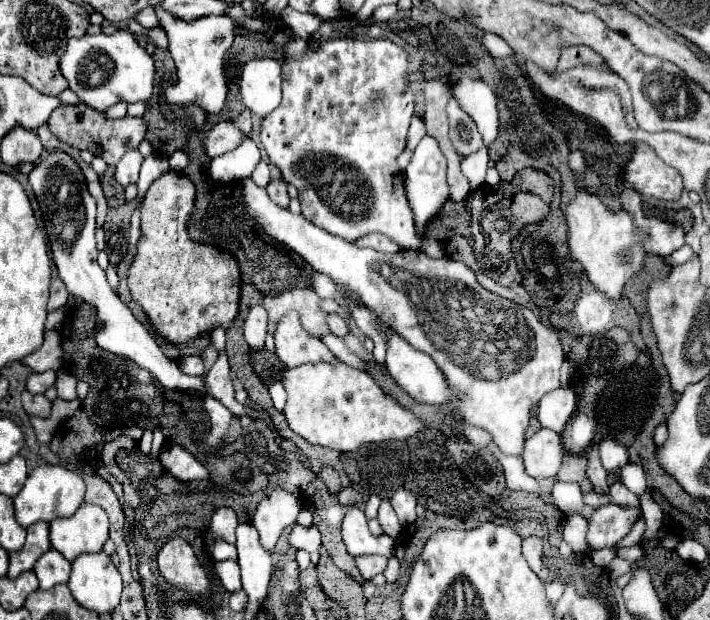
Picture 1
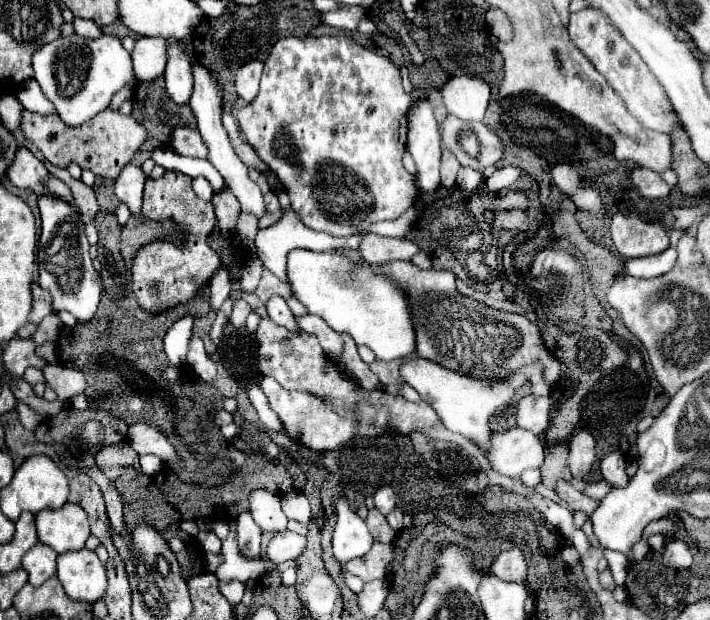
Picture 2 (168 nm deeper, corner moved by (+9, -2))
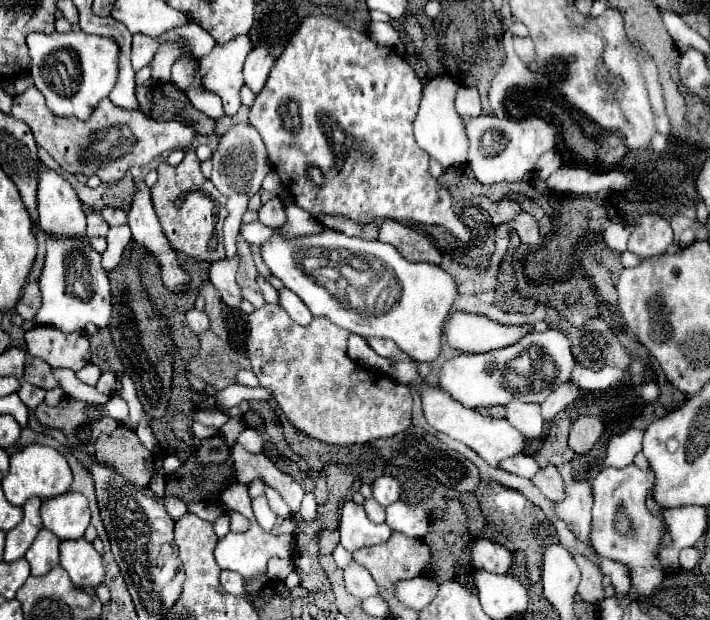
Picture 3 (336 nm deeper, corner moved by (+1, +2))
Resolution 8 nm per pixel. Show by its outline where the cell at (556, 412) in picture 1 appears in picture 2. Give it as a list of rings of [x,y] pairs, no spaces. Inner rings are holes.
[[[524,397],[518,403],[518,425],[522,429],[528,429],[536,435],[542,435],[550,427],[550,413],[552,413],[552,401],[550,397]]]

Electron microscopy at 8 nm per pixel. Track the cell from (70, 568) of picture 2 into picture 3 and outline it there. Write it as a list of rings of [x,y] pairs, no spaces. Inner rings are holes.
[[[86,539],[60,541],[60,565],[78,587],[98,587],[104,581],[102,557]]]

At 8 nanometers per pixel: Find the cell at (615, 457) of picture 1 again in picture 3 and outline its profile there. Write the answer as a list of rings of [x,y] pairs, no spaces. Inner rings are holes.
[[[628,465],[624,469],[616,467],[604,467],[598,477],[592,481],[592,493],[594,493],[594,507],[592,507],[592,545],[596,553],[606,555],[612,561],[626,563],[628,575],[630,575],[630,599],[638,601],[644,597],[650,597],[664,581],[664,569],[660,565],[660,541],[666,533],[664,523],[664,507],[660,507],[658,513],[652,513],[648,509],[648,497],[652,493],[656,477],[652,475],[652,469],[640,469],[636,465]],[[618,509],[624,509],[630,521],[628,533],[618,533],[614,529],[614,517]]]

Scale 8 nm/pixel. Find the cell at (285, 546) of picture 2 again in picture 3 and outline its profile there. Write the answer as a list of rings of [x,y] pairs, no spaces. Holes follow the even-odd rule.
[[[252,523],[252,527],[246,533],[228,533],[224,539],[218,539],[214,557],[220,569],[232,569],[240,573],[244,579],[252,579],[256,575],[262,575],[266,571],[266,563],[270,557],[291,557],[294,551],[294,537],[292,535],[272,535],[260,529],[258,523]]]

